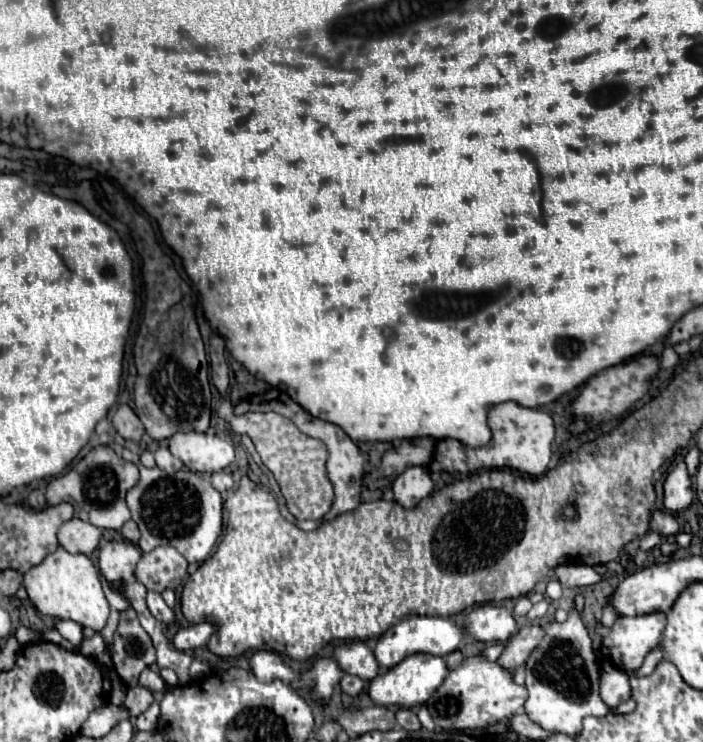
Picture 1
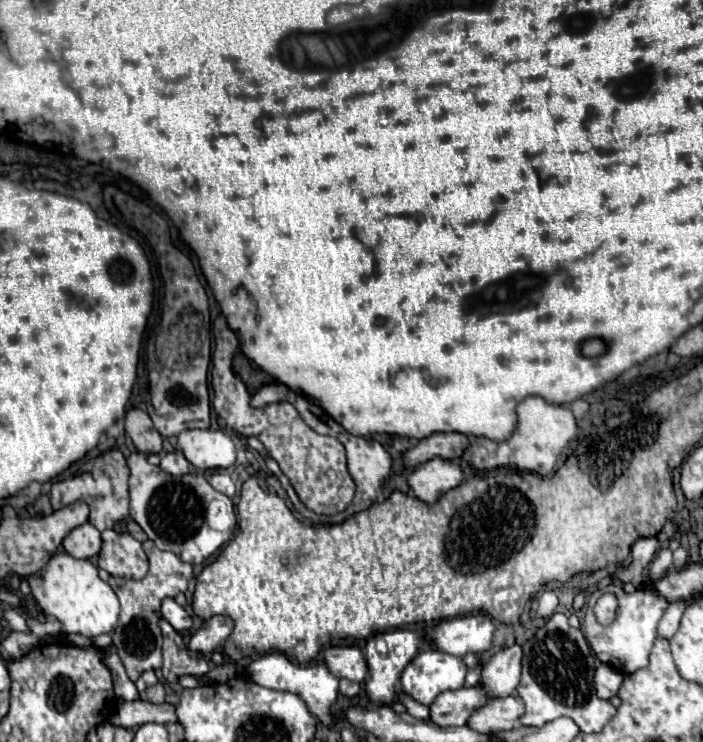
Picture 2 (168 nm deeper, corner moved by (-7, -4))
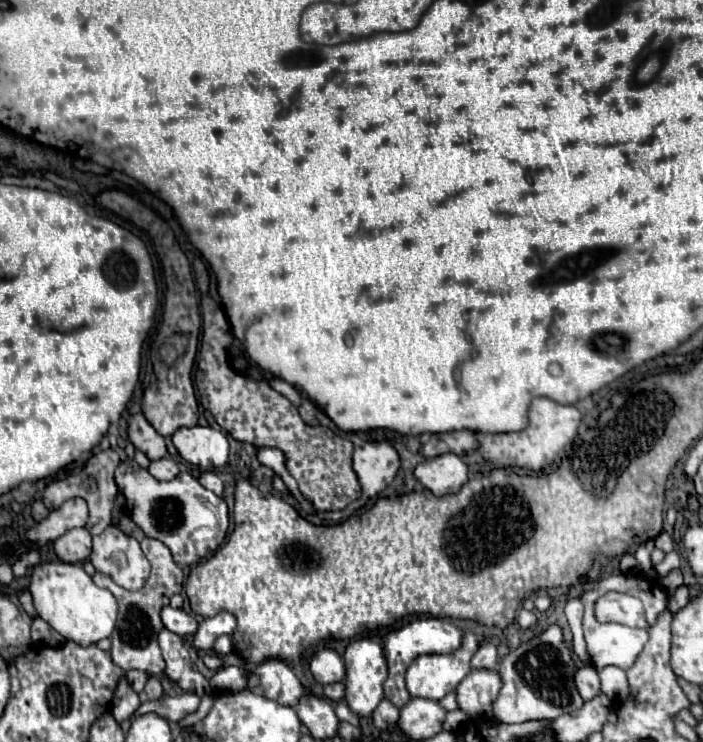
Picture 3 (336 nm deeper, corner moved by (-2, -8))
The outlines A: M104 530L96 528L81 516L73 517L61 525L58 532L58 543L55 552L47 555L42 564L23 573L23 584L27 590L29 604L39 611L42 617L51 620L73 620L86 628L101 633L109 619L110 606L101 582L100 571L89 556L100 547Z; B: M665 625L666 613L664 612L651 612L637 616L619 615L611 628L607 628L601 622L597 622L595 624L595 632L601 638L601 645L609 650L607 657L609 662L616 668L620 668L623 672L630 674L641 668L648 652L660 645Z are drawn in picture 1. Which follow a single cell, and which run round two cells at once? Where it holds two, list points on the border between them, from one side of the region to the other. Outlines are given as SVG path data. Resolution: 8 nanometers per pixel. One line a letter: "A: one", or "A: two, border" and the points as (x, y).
A: two, border (60, 547), (63, 547), (70, 553), (84, 553), (88, 557)
B: one

